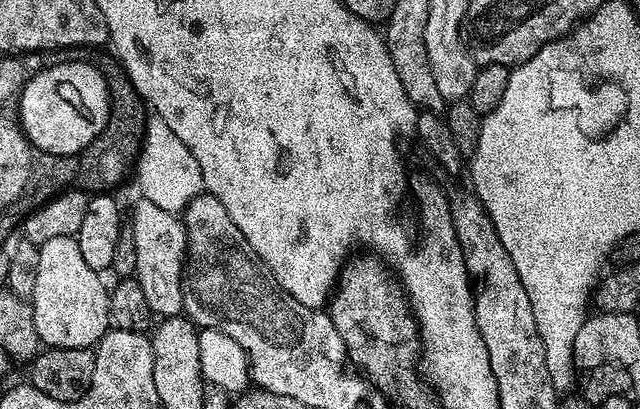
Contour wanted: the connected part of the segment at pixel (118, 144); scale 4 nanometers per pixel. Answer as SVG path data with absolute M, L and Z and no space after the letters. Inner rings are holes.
M100 51L94 58L94 64L101 73L109 89L111 107L109 121L96 137L83 149L78 157L75 188L85 193L106 193L118 184L133 166L142 142L145 141L146 122L148 120L148 107L139 93L132 87L127 73L123 71L116 57L111 52ZM106 52L106 53L102 53Z

